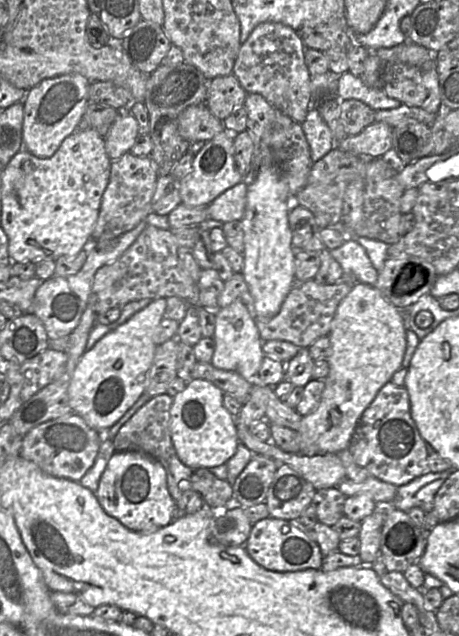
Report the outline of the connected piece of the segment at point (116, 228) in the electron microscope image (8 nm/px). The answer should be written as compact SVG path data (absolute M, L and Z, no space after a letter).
M129 152L112 161L109 182L102 195L92 239L116 240L145 220L152 212L152 198L158 177L158 165L150 156L137 157Z

